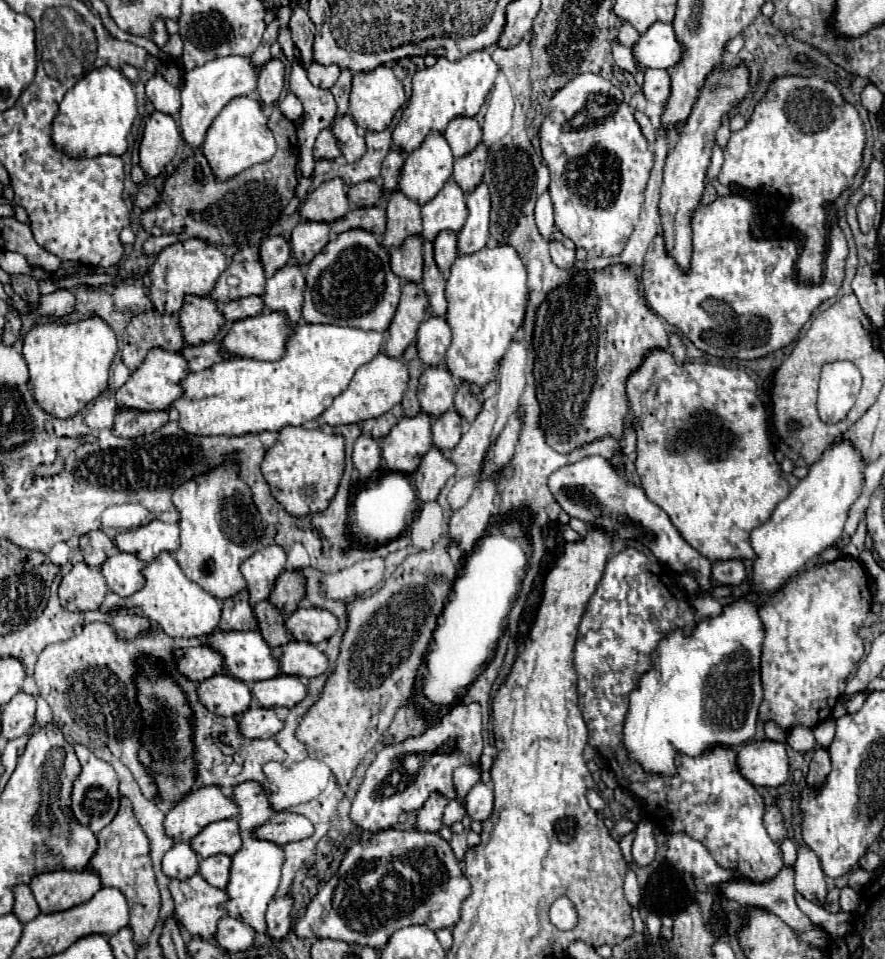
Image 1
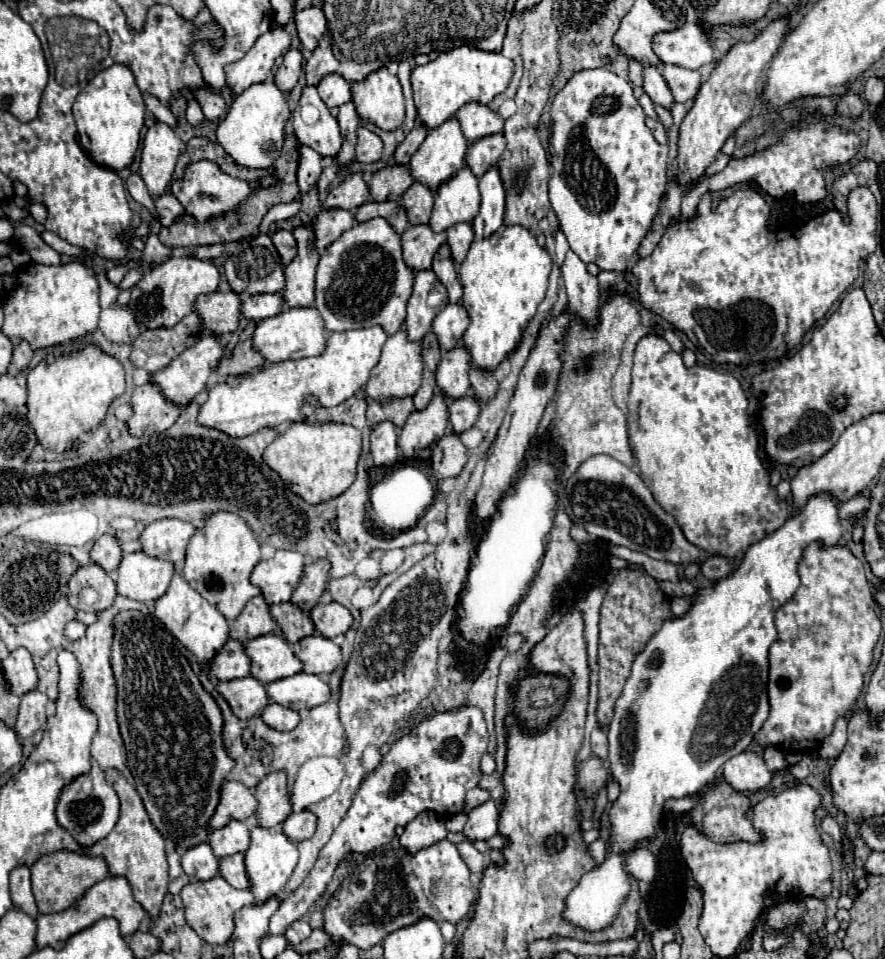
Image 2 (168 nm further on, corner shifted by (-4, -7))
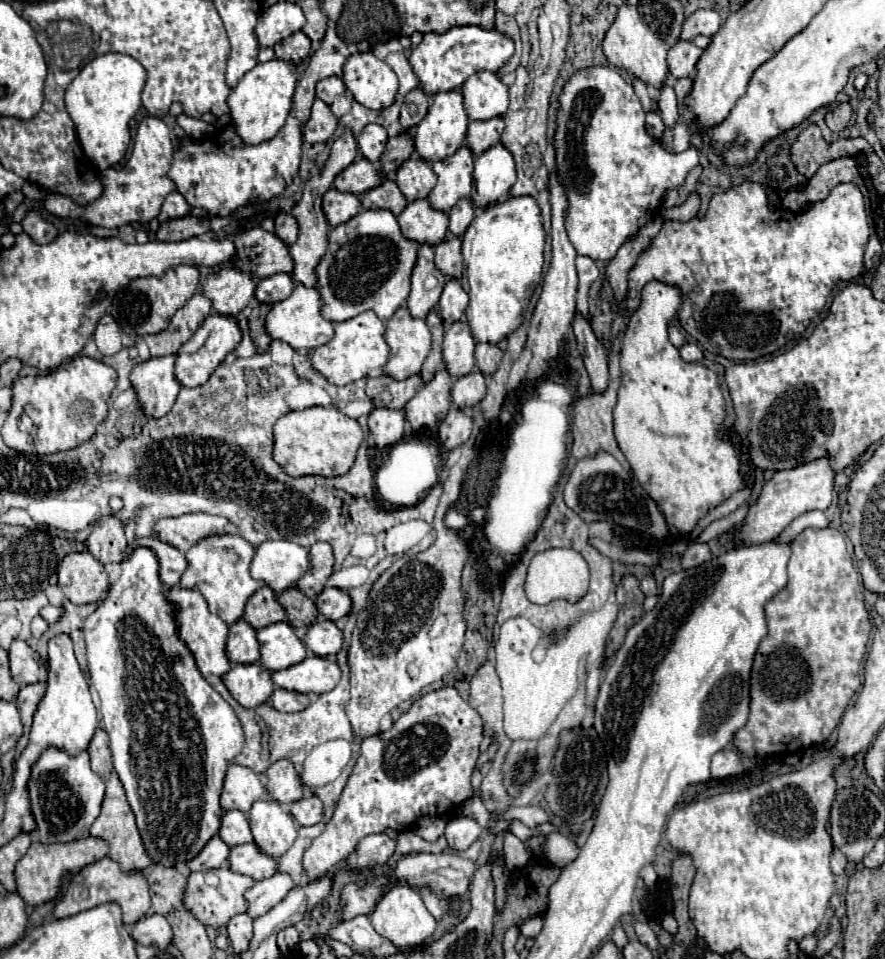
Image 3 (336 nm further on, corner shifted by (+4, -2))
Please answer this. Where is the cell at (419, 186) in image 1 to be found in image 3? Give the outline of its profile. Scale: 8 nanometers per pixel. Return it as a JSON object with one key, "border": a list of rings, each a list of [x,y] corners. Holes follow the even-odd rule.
{"border":[[[449,91],[449,93],[437,93],[433,95],[433,103],[425,115],[425,119],[413,129],[413,143],[415,143],[415,151],[419,153],[419,157],[427,163],[435,163],[435,161],[445,161],[447,157],[451,157],[463,143],[465,143],[465,135],[467,135],[467,115],[463,109],[463,99],[461,93],[457,91]]]}

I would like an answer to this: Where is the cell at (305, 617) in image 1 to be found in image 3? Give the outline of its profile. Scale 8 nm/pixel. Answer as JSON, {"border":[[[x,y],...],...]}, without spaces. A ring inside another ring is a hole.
{"border":[[[323,589],[317,595],[315,605],[317,605],[317,611],[329,621],[337,621],[351,611],[351,599],[341,589]]]}

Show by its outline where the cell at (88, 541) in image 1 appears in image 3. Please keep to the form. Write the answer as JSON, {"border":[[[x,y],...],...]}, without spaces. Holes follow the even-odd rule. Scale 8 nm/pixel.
{"border":[[[103,517],[99,523],[95,523],[91,535],[85,541],[89,553],[101,561],[107,563],[121,563],[123,551],[127,547],[127,539],[123,535],[123,525],[117,517]]]}

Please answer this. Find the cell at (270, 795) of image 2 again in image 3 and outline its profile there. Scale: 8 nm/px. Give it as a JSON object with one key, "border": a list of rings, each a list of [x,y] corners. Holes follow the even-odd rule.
{"border":[[[279,759],[265,771],[265,789],[281,805],[291,805],[303,797],[303,785],[289,759]]]}

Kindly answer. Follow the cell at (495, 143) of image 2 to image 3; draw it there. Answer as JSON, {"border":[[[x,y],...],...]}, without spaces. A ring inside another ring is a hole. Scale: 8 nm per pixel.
{"border":[[[501,117],[489,119],[489,121],[469,123],[465,145],[471,149],[473,155],[481,155],[483,151],[487,151],[489,147],[493,147],[493,145],[499,143],[503,127],[505,127],[505,123],[503,123]]]}

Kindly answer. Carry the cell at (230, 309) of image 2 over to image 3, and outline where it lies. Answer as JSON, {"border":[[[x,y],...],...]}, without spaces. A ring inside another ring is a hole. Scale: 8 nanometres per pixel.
{"border":[[[223,267],[219,273],[211,273],[205,279],[201,293],[211,301],[215,313],[233,317],[251,303],[253,287],[251,275]]]}

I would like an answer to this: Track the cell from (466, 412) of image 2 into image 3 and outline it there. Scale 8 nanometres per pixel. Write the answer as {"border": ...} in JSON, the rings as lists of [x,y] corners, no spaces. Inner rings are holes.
{"border":[[[479,371],[455,379],[453,387],[451,387],[451,399],[453,399],[455,407],[465,411],[465,409],[471,409],[473,405],[477,405],[485,397],[485,391],[487,391],[485,381],[487,381],[487,377]]]}

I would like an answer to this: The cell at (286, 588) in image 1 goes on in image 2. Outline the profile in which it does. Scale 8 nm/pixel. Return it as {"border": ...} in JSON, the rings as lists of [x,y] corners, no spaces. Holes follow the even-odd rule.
{"border":[[[317,558],[305,566],[305,576],[303,582],[295,588],[291,602],[297,604],[303,612],[311,612],[311,608],[319,602],[321,594],[327,588],[329,580],[329,560],[327,558]]]}

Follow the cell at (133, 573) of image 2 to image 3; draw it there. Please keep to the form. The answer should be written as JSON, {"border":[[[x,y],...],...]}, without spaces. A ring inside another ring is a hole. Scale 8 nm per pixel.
{"border":[[[145,537],[145,539],[135,539],[135,543],[125,549],[125,557],[129,557],[139,547],[151,549],[155,553],[155,557],[159,559],[159,577],[161,577],[161,583],[165,589],[179,585],[179,579],[187,567],[185,555],[181,551],[177,551],[175,547],[171,547],[167,543],[161,543],[155,537]]]}

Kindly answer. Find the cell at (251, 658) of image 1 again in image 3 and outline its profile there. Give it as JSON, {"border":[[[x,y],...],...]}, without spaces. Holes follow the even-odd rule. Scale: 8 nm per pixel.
{"border":[[[273,623],[257,631],[261,659],[259,663],[267,671],[281,671],[295,663],[301,663],[307,657],[307,649],[301,639],[295,635],[295,629],[287,623]]]}

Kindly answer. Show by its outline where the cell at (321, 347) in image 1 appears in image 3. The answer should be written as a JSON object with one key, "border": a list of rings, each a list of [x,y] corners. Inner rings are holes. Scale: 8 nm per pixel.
{"border":[[[365,311],[349,321],[335,323],[333,339],[327,345],[321,345],[309,353],[311,365],[331,385],[337,385],[337,387],[345,387],[363,377],[378,377],[383,374],[383,365],[389,355],[389,347],[383,339],[383,333],[385,333],[385,325],[373,311]]]}

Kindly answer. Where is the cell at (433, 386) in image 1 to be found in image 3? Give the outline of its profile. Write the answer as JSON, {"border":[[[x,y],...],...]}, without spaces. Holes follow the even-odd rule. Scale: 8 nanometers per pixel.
{"border":[[[457,321],[445,331],[443,341],[443,361],[451,377],[463,377],[475,371],[475,339],[467,323]]]}

